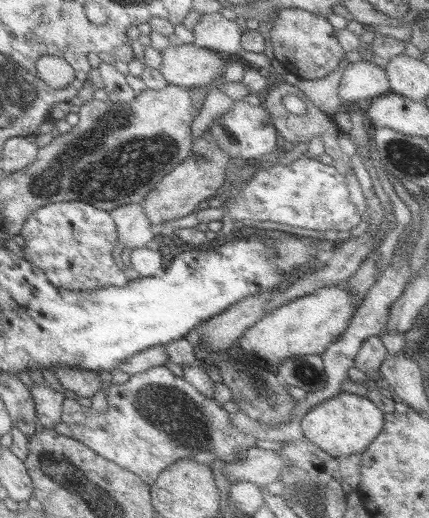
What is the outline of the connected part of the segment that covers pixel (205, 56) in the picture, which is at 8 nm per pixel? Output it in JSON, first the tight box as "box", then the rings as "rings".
{"box":[157,43,227,88],"rings":[[[193,43],[169,44],[159,50],[161,63],[157,69],[169,85],[183,88],[196,88],[210,85],[223,74],[227,61],[218,53]]]}

